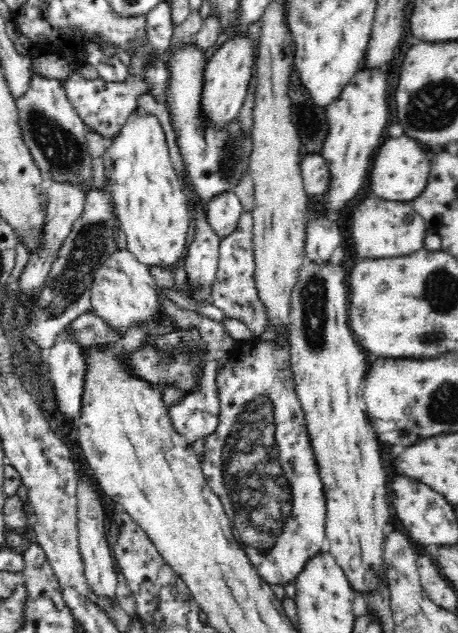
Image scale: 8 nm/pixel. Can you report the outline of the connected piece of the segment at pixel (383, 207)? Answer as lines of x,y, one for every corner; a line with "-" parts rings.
370,197
362,201
352,213
352,239
356,253
362,257
378,259
378,257
400,257
408,255
410,251
422,249
424,235
428,233
424,221
420,217
408,221
408,217
404,215
416,215
410,203
394,203
384,201
380,197

